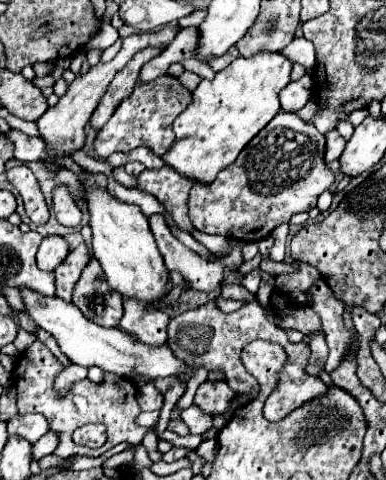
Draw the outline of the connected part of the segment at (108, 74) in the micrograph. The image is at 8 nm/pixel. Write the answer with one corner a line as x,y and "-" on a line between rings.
169,24
169,26
165,26
165,28
161,28
161,30
157,30
157,32
131,34
131,36
127,36
127,38
123,38
123,48
119,50
119,54
117,54
111,62
107,62
107,64
99,62
97,66
89,68
89,72
85,72
83,76
77,76
77,78
69,84
67,94
65,94
63,98
59,98
57,106
49,108
49,110
39,118
39,122
37,122
37,128
39,128
41,136
43,136
43,140
47,142
49,154
55,156
55,154
71,154
73,150
81,150
81,148
83,148
83,142
85,142
85,132
83,132
83,128
85,128
85,124
89,122
91,114
95,112
99,100
101,100
103,94
107,92
107,84
111,84
111,80
115,78
115,74
117,74
119,70
123,70
123,68
127,66
127,62
129,62
137,52
141,52
141,50
145,50
145,48
149,48
149,46
151,46
151,48
159,48
159,46
161,46
161,48
167,48
167,46
175,40
177,32
179,32
179,26
177,26
177,24

